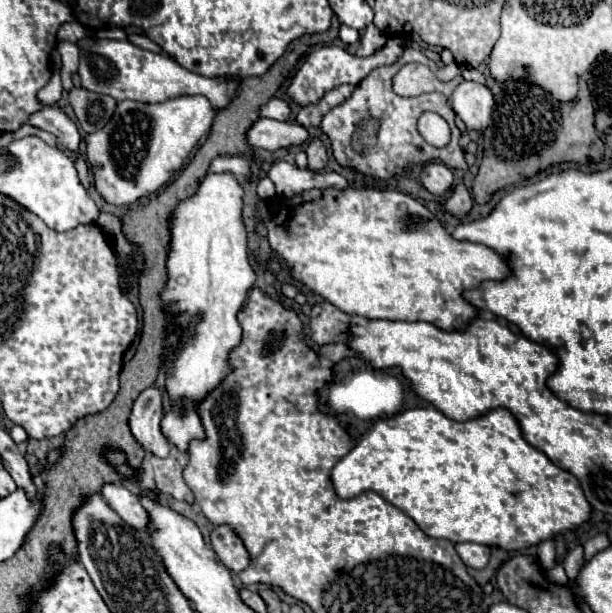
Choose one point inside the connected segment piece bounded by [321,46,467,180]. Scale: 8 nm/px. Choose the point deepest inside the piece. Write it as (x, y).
(374, 131)

